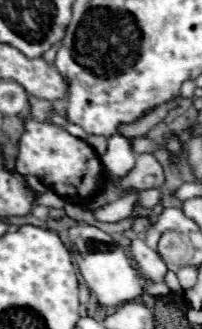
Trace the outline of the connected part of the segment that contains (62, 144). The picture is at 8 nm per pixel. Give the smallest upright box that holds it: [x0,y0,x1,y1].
[16,120,104,204]

